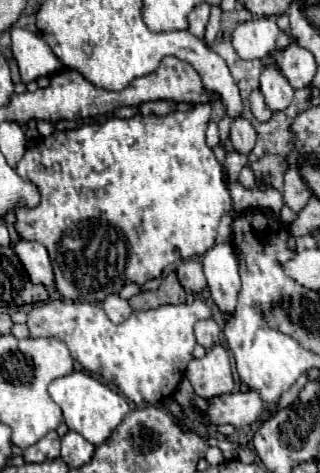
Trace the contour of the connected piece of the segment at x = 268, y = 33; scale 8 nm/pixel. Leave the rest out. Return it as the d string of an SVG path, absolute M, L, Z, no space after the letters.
M258 18L238 24L232 34L232 46L244 60L262 60L276 46L276 38L280 36L280 28L276 26L276 18Z

